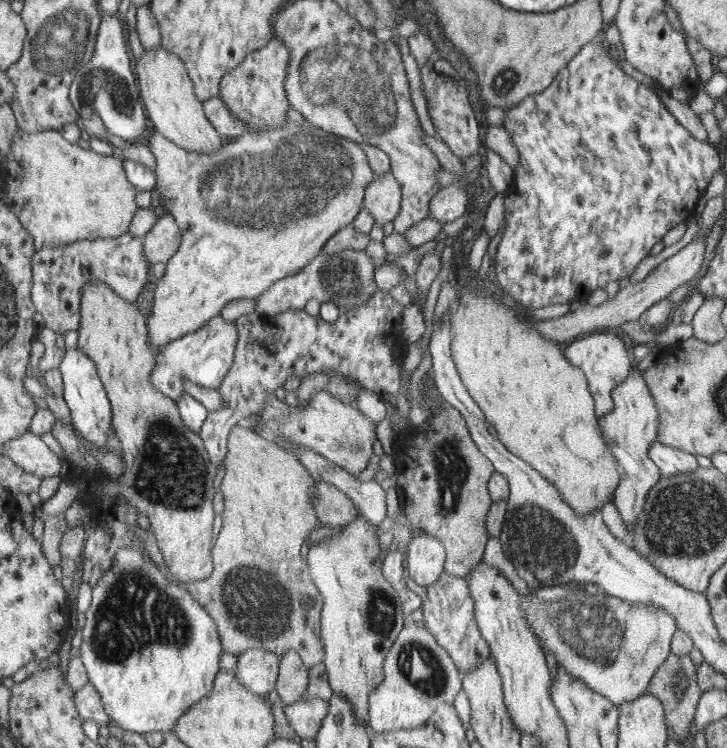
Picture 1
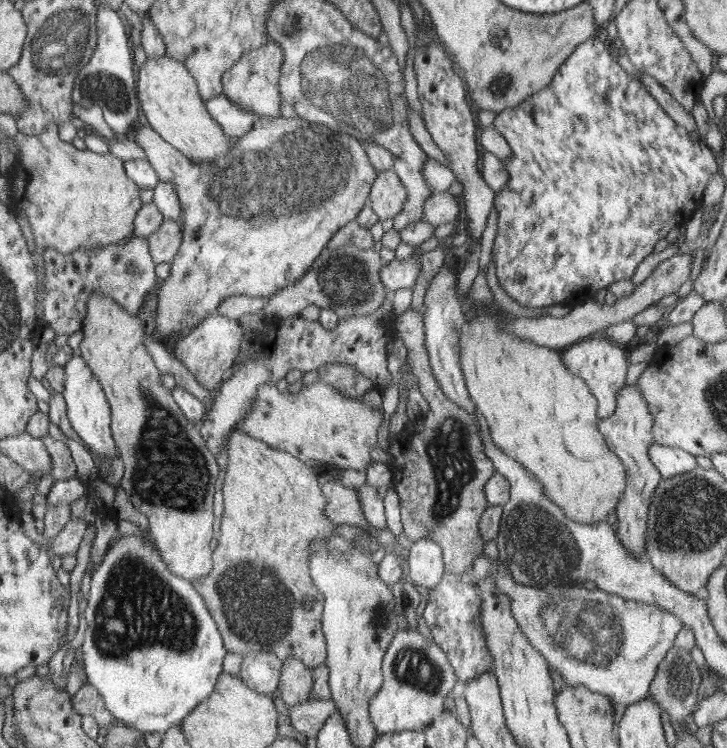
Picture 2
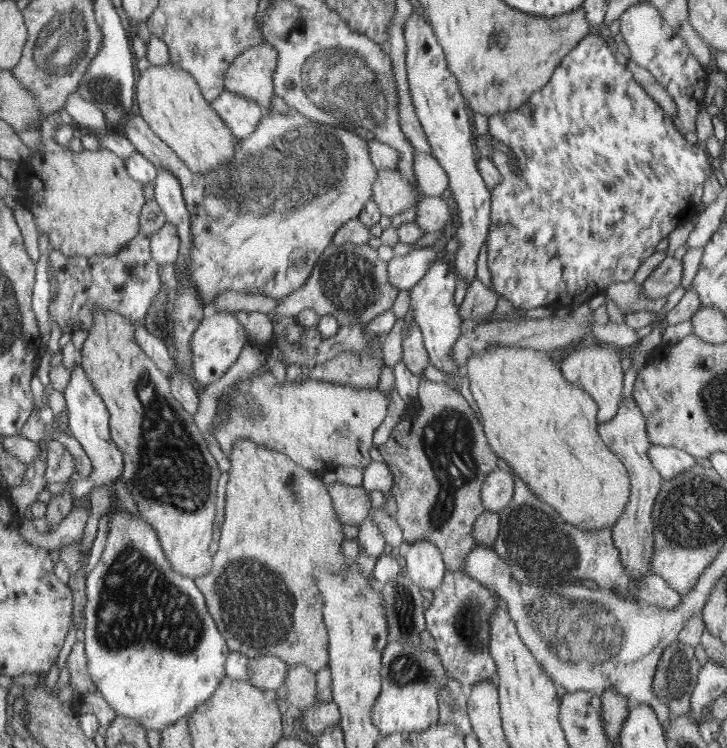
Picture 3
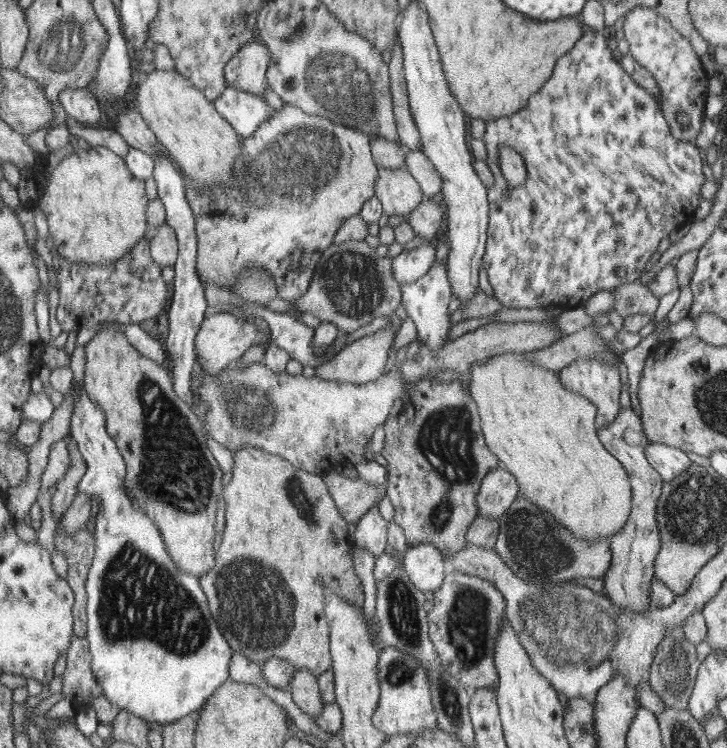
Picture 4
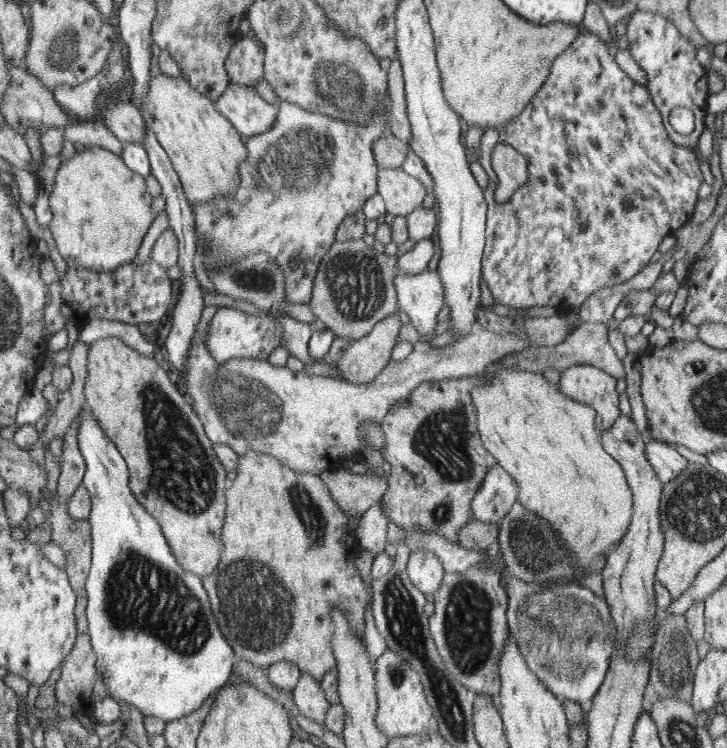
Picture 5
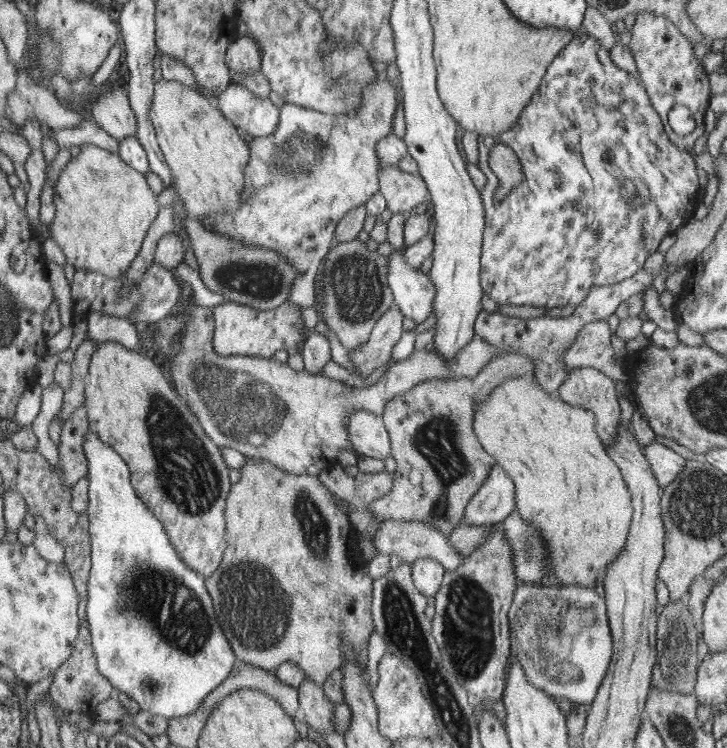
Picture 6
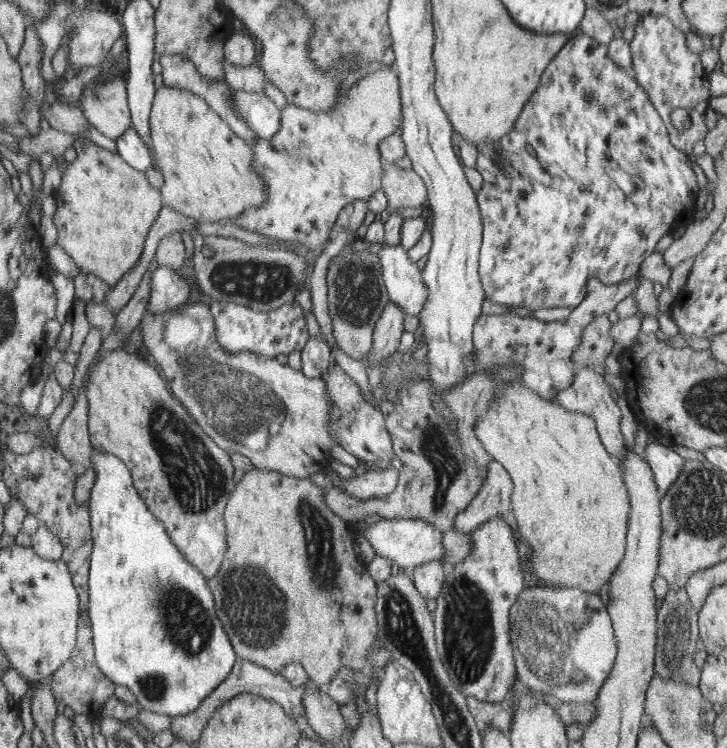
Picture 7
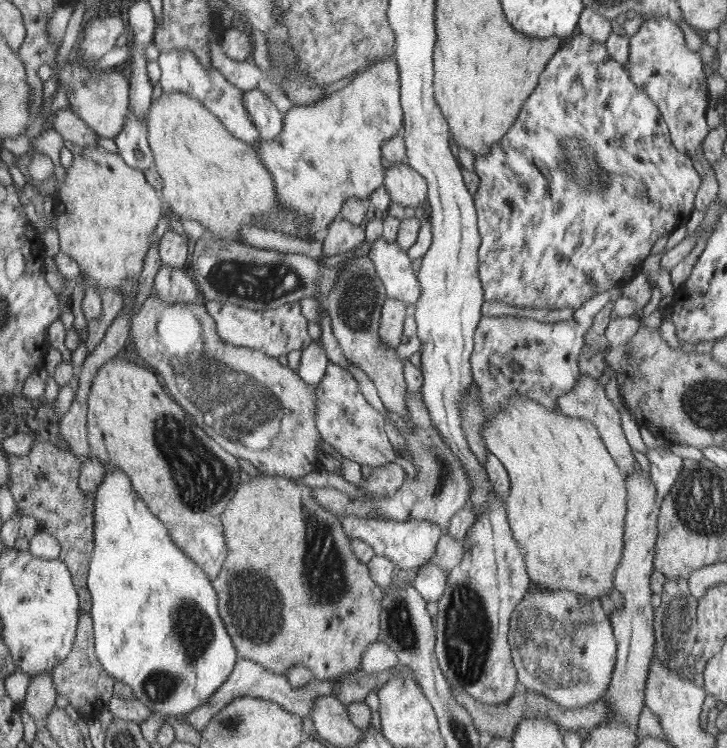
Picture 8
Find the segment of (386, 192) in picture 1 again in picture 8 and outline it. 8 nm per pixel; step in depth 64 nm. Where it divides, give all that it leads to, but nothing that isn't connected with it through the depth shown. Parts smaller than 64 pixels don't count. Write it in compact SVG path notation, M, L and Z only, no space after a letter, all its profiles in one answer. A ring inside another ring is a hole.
M405 162L389 164L384 169L384 189L391 202L419 209L427 197L427 182Z

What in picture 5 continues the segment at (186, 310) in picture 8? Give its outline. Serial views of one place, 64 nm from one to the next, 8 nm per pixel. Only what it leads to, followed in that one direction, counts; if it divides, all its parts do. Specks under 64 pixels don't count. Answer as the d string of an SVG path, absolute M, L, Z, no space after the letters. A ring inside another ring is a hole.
M207 306L201 310L199 321L189 343L186 368L182 374L179 374L181 378L179 386L195 405L195 411L199 414L200 421L207 426L210 438L214 443L229 446L237 455L245 451L265 453L296 473L311 473L318 476L320 472L311 472L311 470L317 464L323 464L325 448L339 450L341 446L343 458L357 461L357 452L362 443L361 428L358 428L357 424L361 425L363 421L367 421L367 423L373 422L373 425L380 425L389 409L400 399L409 396L409 393L419 383L475 376L484 372L489 364L527 348L527 336L521 334L521 331L509 331L508 335L501 336L501 334L493 334L493 331L473 329L467 336L463 336L463 340L457 340L442 348L430 348L428 344L415 342L413 344L415 350L411 350L407 358L400 362L389 360L387 366L375 379L366 383L350 383L333 377L307 375L303 370L292 372L285 365L271 365L267 360L250 357L231 359L224 364L216 362L212 359L206 343L208 342L208 326L217 308L217 306Z

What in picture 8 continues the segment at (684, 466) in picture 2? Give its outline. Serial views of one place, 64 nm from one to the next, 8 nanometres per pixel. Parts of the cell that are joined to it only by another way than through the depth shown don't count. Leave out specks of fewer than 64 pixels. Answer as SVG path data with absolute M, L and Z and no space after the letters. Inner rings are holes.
M647 448L646 459L648 460L648 470L651 482L655 487L655 502L659 506L663 497L673 486L675 479L679 476L682 459L664 448Z

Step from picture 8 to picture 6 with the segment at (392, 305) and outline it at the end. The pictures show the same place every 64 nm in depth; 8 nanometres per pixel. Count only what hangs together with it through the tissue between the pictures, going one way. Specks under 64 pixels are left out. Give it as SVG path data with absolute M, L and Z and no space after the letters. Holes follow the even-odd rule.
M392 306L376 321L372 334L363 347L348 355L358 376L367 378L372 370L390 359L392 348L401 336L404 314Z

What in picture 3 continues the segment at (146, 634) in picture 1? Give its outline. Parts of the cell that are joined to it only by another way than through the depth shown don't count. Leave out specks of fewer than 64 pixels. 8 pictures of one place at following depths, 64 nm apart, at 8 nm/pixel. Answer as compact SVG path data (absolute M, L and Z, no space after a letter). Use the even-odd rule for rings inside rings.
M114 491L111 493L110 509L106 513L109 517L110 529L107 533L105 546L101 552L99 561L87 575L84 581L84 589L86 592L86 601L84 604L84 630L80 632L79 638L84 643L85 655L87 657L87 669L92 683L96 685L97 692L102 696L102 699L108 704L108 707L113 710L117 716L124 716L125 718L133 718L139 722L146 731L147 730L161 730L165 727L171 726L177 719L183 719L188 716L201 703L208 700L212 692L225 678L224 664L227 656L230 654L226 641L221 635L221 632L216 628L216 623L212 619L208 610L205 610L203 604L204 595L196 587L196 583L192 577L185 577L177 573L169 564L168 558L165 558L163 549L160 547L160 541L156 536L156 531L144 520L140 518L131 517L126 512L119 511L119 507L111 507L112 502L116 499Z

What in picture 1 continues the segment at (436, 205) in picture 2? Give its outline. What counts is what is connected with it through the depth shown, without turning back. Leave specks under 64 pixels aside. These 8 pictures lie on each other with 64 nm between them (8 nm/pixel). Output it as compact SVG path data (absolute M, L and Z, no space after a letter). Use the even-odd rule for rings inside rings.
M457 180L441 187L429 201L428 217L433 217L441 224L451 222L465 213L469 198L459 187Z

